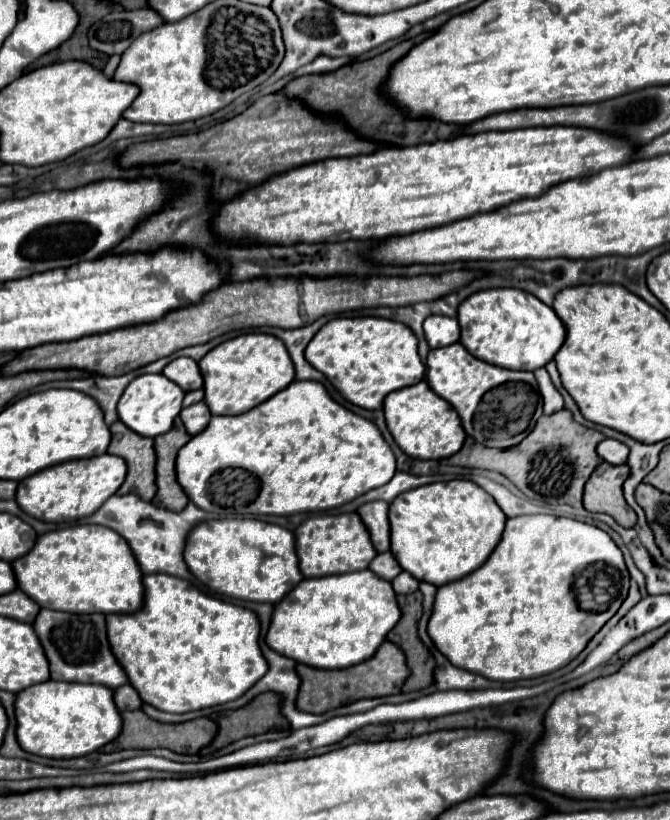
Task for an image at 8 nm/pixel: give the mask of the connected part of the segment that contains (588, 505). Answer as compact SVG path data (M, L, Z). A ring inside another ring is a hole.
M601 462L601 464L595 468L595 472L591 474L589 482L585 484L585 496L583 496L583 506L585 506L585 510L589 510L589 512L605 512L605 514L613 516L613 518L615 518L621 526L625 526L625 528L635 526L637 516L635 516L635 512L627 506L627 502L625 502L625 498L623 498L623 482L627 480L627 476L629 476L629 466L627 466L627 464L615 466L615 464L609 464L609 462Z

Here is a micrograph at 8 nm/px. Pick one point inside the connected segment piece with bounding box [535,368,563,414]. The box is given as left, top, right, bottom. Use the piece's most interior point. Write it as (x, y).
(552, 401)

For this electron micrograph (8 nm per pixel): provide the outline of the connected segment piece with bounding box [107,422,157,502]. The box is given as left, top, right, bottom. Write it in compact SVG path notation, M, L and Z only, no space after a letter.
M115 422L111 426L111 436L113 438L107 452L113 456L121 456L127 462L127 478L117 494L137 494L149 502L157 490L153 438L143 438L135 434L123 422Z

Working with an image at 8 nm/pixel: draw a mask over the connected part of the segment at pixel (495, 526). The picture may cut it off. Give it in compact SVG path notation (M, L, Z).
M451 480L419 486L415 490L399 494L389 506L389 522L391 522L391 552L395 554L401 568L419 582L443 586L447 582L455 582L471 574L471 570L477 570L489 558L491 550L495 550L495 546L499 544L507 516L503 514L503 510L499 510L499 506L495 506L491 494L487 494L481 486L475 486L475 482Z

